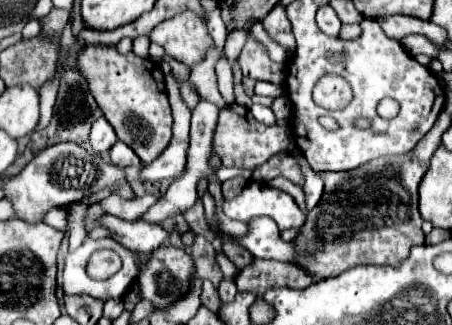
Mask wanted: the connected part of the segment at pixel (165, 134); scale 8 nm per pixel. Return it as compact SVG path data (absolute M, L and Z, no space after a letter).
M84 46L78 56L78 68L86 76L104 118L116 130L118 140L132 146L142 164L156 160L172 140L172 110L160 64L138 58L134 52L118 54L114 46Z

